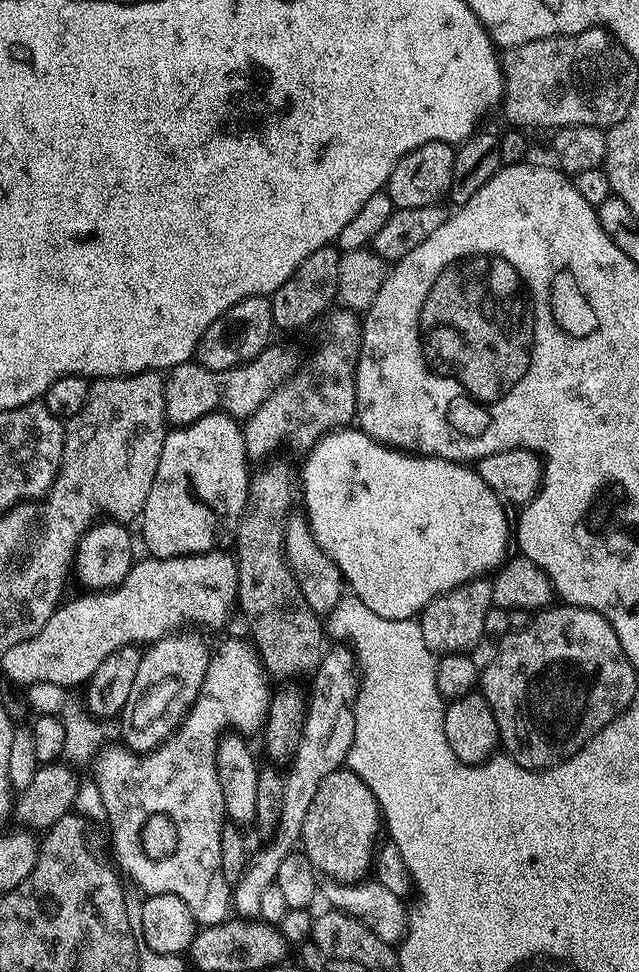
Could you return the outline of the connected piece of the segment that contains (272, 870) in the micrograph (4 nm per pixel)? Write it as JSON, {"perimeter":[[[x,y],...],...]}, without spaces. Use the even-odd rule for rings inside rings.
{"perimeter":[[[336,646],[325,652],[320,669],[314,673],[311,680],[312,696],[310,692],[307,697],[308,713],[302,730],[302,742],[298,742],[298,754],[286,768],[284,802],[280,822],[272,838],[274,840],[269,839],[259,852],[250,856],[244,876],[231,889],[232,908],[240,918],[259,917],[262,893],[266,891],[266,886],[276,883],[282,858],[286,858],[286,854],[290,854],[301,843],[300,835],[306,822],[306,810],[310,810],[310,802],[314,802],[314,794],[318,786],[322,786],[322,778],[345,767],[348,751],[354,742],[358,664],[353,653],[344,646]]]}

